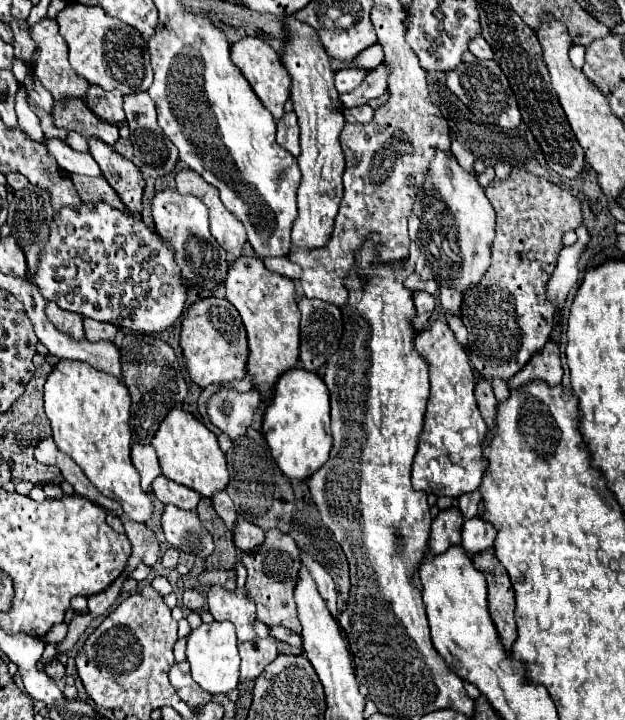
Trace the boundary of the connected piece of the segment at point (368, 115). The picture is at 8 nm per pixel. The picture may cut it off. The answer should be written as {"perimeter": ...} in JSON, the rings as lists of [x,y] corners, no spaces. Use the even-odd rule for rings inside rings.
{"perimeter":[[[368,104],[366,106],[356,106],[354,110],[346,110],[344,114],[346,122],[360,122],[360,124],[366,124],[374,118],[374,108],[370,108]]]}

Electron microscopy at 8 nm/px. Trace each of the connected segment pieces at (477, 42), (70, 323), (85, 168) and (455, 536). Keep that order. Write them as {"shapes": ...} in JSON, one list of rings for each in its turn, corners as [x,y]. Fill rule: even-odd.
{"shapes":[[[[474,36],[474,38],[468,42],[468,50],[470,50],[476,58],[494,58],[494,52],[490,50],[488,42],[486,42],[482,36]]],[[[48,302],[48,306],[46,306],[46,316],[50,318],[50,322],[52,322],[58,330],[70,334],[74,340],[82,340],[82,338],[84,338],[82,316],[78,316],[78,314],[68,314],[66,310],[58,310],[58,306],[54,306],[52,302]]],[[[48,138],[48,150],[54,152],[58,164],[68,174],[86,174],[86,176],[100,176],[100,166],[92,160],[88,152],[76,152],[64,142],[56,138]]],[[[458,508],[442,510],[434,522],[432,522],[432,534],[430,534],[430,546],[428,550],[438,556],[446,552],[450,546],[460,544],[460,530],[462,530],[462,514]]]]}

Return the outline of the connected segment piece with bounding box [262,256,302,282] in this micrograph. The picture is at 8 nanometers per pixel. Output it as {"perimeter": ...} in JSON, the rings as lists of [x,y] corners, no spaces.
{"perimeter":[[[282,256],[282,258],[264,258],[262,260],[264,262],[264,266],[270,270],[270,272],[276,272],[276,274],[280,274],[280,276],[286,276],[286,278],[290,278],[290,280],[298,280],[300,278],[300,274],[302,274],[302,268],[298,266],[298,264],[294,264],[294,262],[290,262],[286,256]]]}

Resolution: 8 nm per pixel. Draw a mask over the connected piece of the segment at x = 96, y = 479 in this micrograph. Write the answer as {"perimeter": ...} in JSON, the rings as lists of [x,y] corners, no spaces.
{"perimeter":[[[60,360],[44,386],[44,410],[52,424],[56,446],[66,452],[86,474],[86,478],[108,498],[122,504],[124,512],[148,522],[154,514],[152,498],[140,488],[140,476],[130,460],[130,394],[126,386],[84,362]]]}

